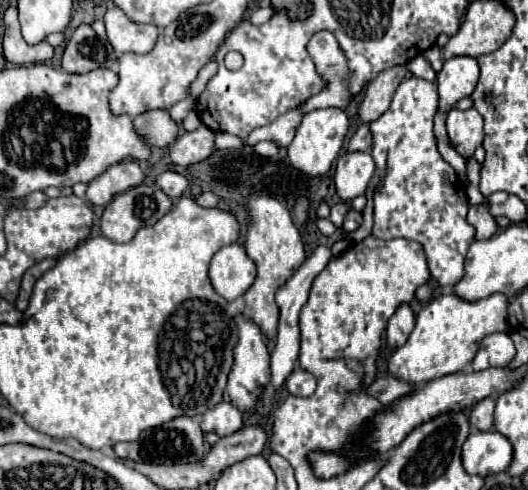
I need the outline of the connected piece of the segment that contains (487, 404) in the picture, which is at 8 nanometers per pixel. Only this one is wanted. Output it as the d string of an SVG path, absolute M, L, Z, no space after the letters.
M484 398L470 412L470 424L478 430L492 430L494 426L494 398Z

